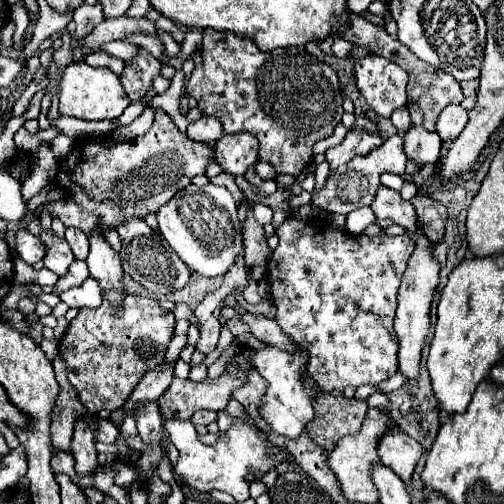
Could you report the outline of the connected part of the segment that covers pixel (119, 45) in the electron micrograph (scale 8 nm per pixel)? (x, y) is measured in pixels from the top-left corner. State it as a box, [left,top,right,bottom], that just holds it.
[103,41,141,61]

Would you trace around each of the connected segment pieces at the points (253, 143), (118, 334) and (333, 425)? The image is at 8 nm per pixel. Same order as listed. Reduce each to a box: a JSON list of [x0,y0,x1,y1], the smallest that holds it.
[[215,133,259,175],[59,295,175,415],[307,393,367,449]]

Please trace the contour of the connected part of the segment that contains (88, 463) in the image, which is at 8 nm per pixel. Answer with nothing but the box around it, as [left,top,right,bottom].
[71,419,97,475]

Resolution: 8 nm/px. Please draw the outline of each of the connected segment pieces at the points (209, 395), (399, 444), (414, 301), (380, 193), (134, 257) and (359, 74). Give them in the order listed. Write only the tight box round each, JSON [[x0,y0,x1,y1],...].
[[157,373,241,419],[377,425,421,483],[395,233,439,383],[371,187,417,235],[117,219,189,295],[353,55,407,117]]

